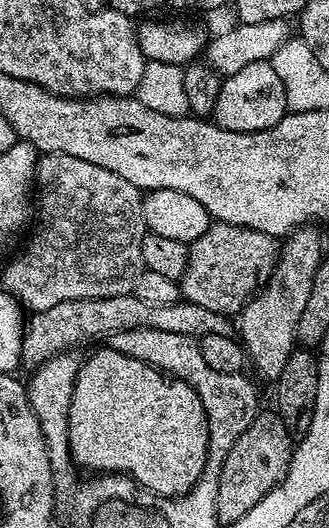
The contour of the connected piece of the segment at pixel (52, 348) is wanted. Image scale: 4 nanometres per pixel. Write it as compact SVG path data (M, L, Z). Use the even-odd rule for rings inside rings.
M134 295L117 296L116 298L84 298L59 302L56 306L48 306L48 310L33 313L25 321L22 334L22 364L27 369L39 368L45 360L51 360L62 352L77 349L77 344L86 344L97 336L109 338L115 332L151 328L152 330L168 330L168 334L212 334L231 335L231 317L216 314L216 310L208 310L204 306L196 306L192 302L178 299L175 304L156 306L144 302Z

